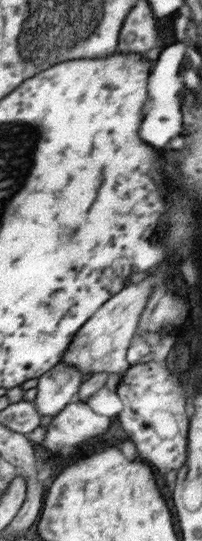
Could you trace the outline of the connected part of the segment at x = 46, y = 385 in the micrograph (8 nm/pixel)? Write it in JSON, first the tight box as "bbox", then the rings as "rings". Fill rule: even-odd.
{"bbox":[32,363,84,416],"rings":[[[64,363],[58,365],[56,369],[52,369],[52,373],[40,375],[38,387],[35,387],[37,392],[32,403],[40,416],[56,416],[70,402],[72,395],[78,391],[83,382],[84,375],[80,371]]]}

